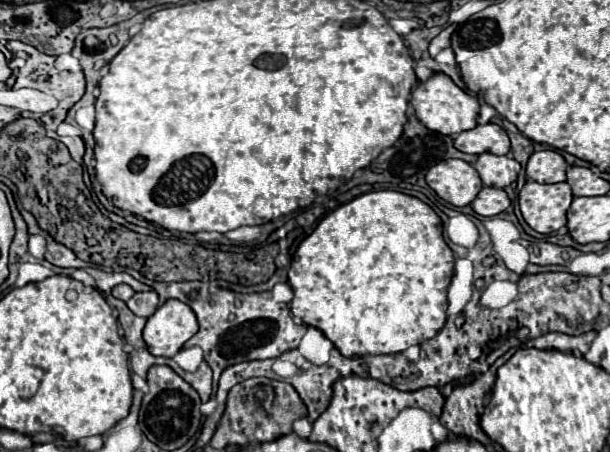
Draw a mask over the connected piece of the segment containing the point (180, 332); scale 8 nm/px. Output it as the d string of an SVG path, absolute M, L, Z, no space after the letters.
M167 300L147 318L143 340L151 354L171 358L197 332L197 328L197 318L185 302Z

